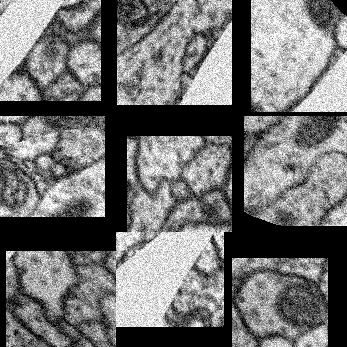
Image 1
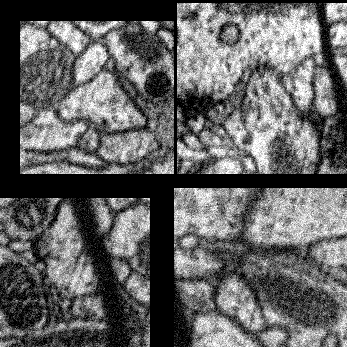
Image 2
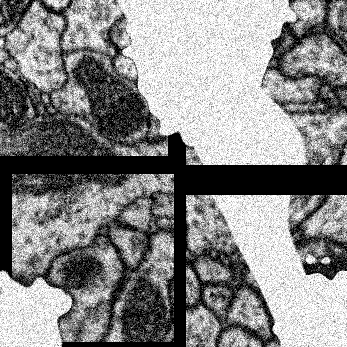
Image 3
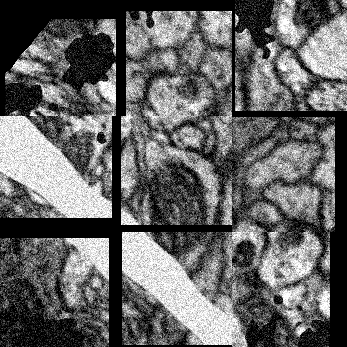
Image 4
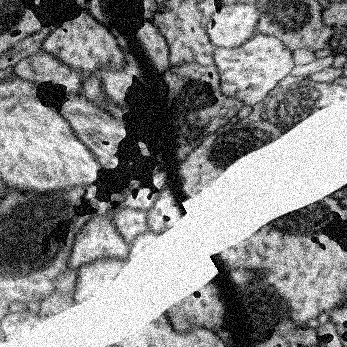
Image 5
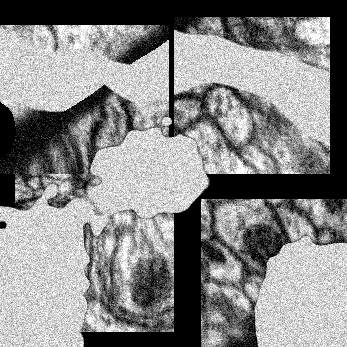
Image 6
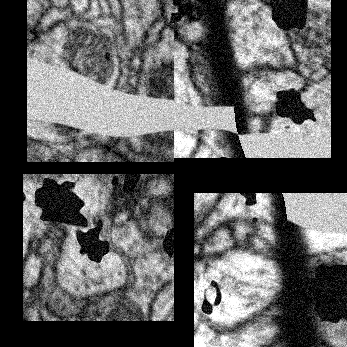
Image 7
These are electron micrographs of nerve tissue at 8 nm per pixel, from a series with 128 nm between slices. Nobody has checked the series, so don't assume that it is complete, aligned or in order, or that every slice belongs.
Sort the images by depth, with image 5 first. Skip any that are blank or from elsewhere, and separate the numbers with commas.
5, 3, 2, 1, 6, 7, 4

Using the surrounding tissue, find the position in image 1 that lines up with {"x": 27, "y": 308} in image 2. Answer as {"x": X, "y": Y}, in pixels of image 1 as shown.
{"x": 16, "y": 192}

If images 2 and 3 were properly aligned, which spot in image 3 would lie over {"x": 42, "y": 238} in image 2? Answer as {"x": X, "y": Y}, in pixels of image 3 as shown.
{"x": 11, "y": 37}

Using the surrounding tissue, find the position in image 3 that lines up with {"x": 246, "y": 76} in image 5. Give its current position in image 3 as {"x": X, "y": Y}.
{"x": 39, "y": 57}

